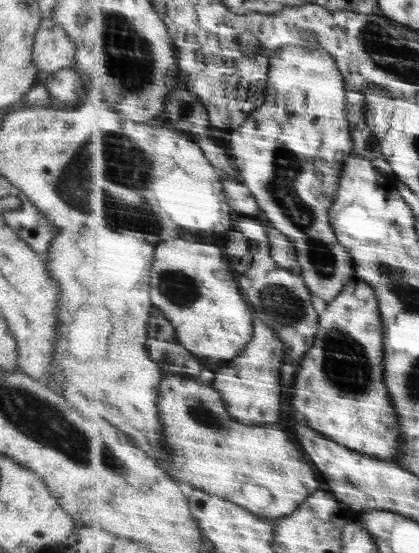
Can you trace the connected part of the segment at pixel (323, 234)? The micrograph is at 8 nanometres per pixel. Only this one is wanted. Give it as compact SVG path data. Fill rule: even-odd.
M288 45L282 48L282 53L273 56L269 82L266 103L258 111L250 113L246 123L234 133L231 145L234 153L231 155L260 207L270 217L268 220L275 227L278 225L278 229L296 243L302 275L308 287L317 298L327 303L334 301L344 291L357 271L354 256L336 235L333 218L330 217L331 207L335 205L338 189L342 185L344 165L350 155L356 153L352 125L346 117L348 81L336 59L322 46ZM316 189L334 193L332 197L316 197Z

